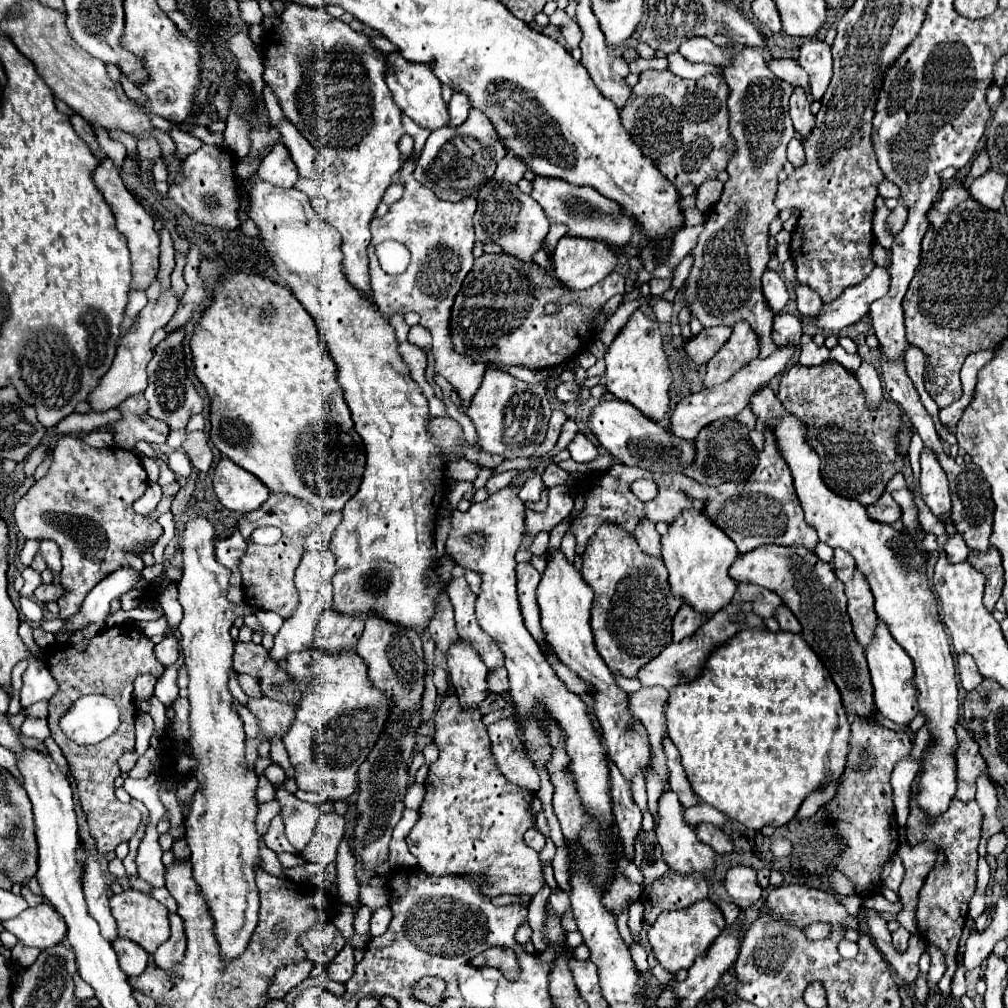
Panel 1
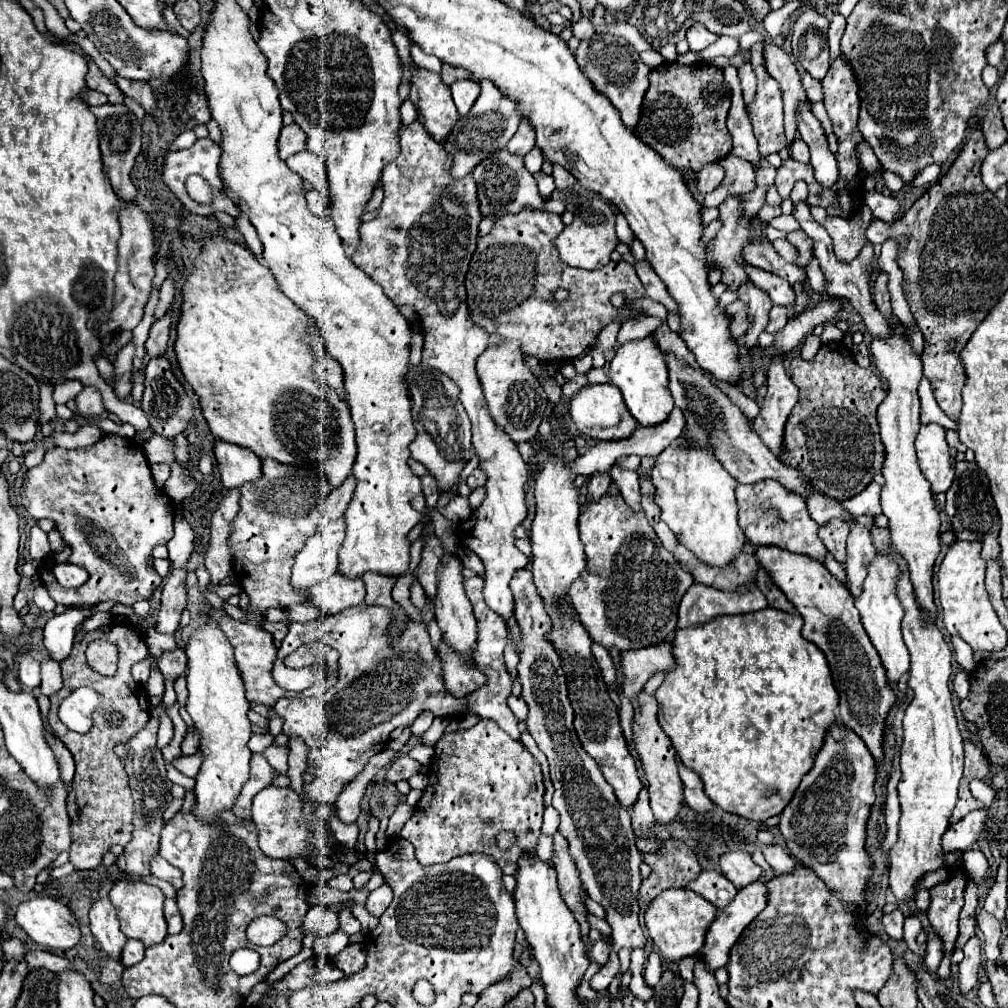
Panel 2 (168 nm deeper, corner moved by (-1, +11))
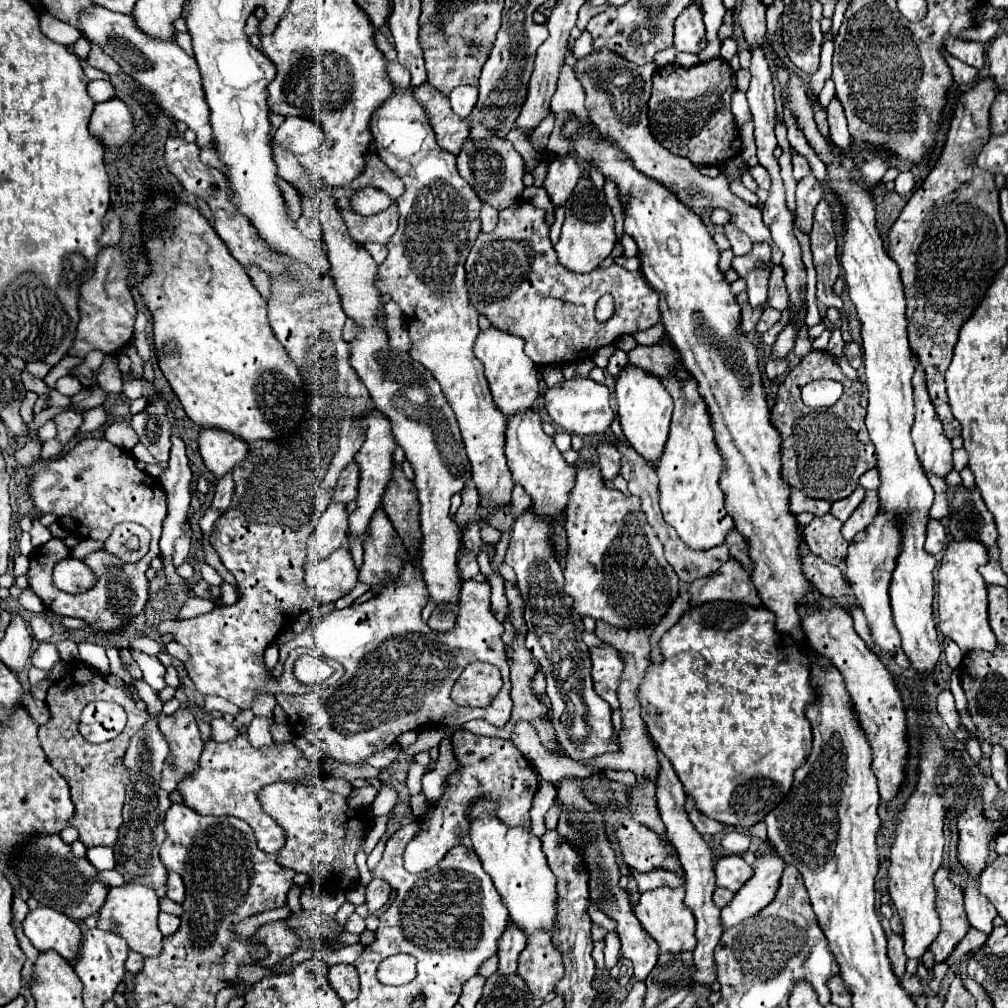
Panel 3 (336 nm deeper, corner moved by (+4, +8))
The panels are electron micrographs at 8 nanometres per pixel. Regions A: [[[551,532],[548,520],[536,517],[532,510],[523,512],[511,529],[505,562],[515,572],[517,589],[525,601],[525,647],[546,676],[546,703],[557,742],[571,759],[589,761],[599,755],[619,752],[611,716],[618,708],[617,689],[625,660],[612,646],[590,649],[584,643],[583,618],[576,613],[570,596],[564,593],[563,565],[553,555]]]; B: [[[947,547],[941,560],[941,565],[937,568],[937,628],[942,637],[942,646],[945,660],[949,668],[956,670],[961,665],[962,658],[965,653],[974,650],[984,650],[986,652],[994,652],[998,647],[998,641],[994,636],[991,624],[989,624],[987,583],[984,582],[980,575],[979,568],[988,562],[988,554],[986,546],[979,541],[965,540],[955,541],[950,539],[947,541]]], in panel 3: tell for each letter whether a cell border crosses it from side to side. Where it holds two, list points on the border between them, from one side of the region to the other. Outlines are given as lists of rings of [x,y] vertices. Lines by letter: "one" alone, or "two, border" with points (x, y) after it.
A: two, border (590, 649), (590, 675), (594, 691), (613, 709)
B: two, border (942, 638), (948, 637), (964, 654)

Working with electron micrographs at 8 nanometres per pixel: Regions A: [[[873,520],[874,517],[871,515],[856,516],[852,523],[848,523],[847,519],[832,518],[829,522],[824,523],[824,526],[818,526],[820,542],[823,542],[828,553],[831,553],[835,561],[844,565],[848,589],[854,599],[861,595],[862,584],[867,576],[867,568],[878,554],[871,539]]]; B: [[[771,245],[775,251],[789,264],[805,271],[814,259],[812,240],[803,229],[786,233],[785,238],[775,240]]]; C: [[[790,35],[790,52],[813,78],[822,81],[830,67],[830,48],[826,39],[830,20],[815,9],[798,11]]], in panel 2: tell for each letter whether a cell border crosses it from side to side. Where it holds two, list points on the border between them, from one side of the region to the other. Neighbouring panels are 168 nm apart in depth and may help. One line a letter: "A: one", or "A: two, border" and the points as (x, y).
A: two, border (850, 523), (848, 536), (845, 540), (844, 564)
B: two, border (785, 237), (798, 254), (793, 263)
C: one

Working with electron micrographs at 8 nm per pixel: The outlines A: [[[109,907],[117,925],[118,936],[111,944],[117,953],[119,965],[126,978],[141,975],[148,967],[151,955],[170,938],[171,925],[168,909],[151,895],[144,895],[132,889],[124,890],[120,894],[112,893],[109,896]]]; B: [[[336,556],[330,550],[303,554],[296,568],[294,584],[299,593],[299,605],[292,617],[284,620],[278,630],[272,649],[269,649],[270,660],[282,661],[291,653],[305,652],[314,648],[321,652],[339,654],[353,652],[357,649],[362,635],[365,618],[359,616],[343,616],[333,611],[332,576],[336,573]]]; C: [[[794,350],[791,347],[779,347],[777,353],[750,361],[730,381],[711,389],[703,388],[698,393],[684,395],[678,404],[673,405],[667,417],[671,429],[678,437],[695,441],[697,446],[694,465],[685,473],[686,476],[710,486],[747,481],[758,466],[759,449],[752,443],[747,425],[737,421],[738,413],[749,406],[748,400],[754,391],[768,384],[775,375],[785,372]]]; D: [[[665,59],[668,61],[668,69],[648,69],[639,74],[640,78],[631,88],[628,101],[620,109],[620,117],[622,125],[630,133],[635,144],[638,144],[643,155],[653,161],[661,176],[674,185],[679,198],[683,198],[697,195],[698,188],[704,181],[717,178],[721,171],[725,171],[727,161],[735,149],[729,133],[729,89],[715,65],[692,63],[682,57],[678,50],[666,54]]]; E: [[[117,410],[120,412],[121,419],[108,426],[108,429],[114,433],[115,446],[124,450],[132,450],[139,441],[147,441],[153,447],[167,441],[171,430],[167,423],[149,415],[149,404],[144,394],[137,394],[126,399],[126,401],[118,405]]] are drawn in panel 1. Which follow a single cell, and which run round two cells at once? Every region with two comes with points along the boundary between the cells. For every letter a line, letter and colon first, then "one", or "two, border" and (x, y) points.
A: two, border (118, 936), (133, 940), (150, 955)
B: two, border (332, 609), (327, 609), (319, 616), (313, 645)
C: two, border (736, 418), (718, 418), (706, 424), (692, 439)
D: two, border (667, 69), (677, 76), (684, 78), (695, 79), (706, 73), (719, 75)
E: one

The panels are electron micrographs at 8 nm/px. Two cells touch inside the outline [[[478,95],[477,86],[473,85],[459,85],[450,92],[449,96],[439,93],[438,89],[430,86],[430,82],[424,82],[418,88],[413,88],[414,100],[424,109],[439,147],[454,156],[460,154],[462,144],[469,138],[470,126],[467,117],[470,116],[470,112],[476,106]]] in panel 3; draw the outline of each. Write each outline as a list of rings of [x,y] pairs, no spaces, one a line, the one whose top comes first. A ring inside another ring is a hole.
[[[430,82],[413,88],[413,96],[424,109],[439,147],[454,156],[459,155],[462,144],[469,138],[467,118],[456,115],[450,106],[449,96],[439,93],[438,89],[430,86]]]
[[[459,85],[455,87],[449,95],[452,111],[462,119],[469,117],[473,107],[477,104],[478,95],[477,86]]]

